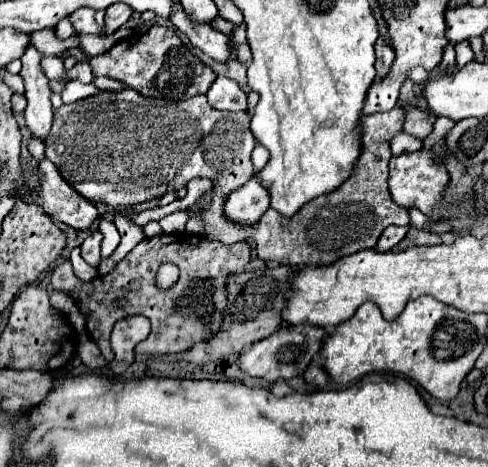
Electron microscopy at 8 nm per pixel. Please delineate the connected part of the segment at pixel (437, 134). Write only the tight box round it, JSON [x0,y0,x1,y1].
[424,117,456,149]

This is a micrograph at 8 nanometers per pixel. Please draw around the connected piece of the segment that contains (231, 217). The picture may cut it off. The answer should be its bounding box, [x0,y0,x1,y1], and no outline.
[224,177,270,227]

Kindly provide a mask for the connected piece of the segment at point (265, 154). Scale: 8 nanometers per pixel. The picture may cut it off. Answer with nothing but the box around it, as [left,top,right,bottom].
[251,143,269,173]

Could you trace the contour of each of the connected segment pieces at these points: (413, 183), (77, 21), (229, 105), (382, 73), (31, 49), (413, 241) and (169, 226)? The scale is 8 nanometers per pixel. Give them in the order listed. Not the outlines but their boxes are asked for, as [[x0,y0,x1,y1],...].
[[390,151,450,215],[70,7,102,35],[208,75,246,111],[376,39,394,83],[20,45,52,143],[398,229,442,251],[160,213,186,233]]

